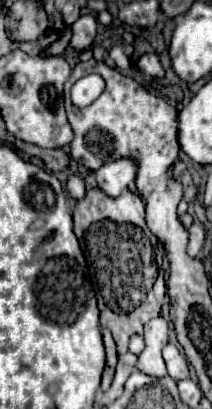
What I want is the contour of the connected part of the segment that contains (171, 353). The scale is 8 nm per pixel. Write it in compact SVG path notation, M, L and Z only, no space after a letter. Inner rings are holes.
M167 344L167 346L163 348L163 360L165 360L165 364L167 364L167 372L169 372L171 378L175 378L175 380L185 380L185 378L189 378L187 358L185 358L185 354L183 354L177 346Z

